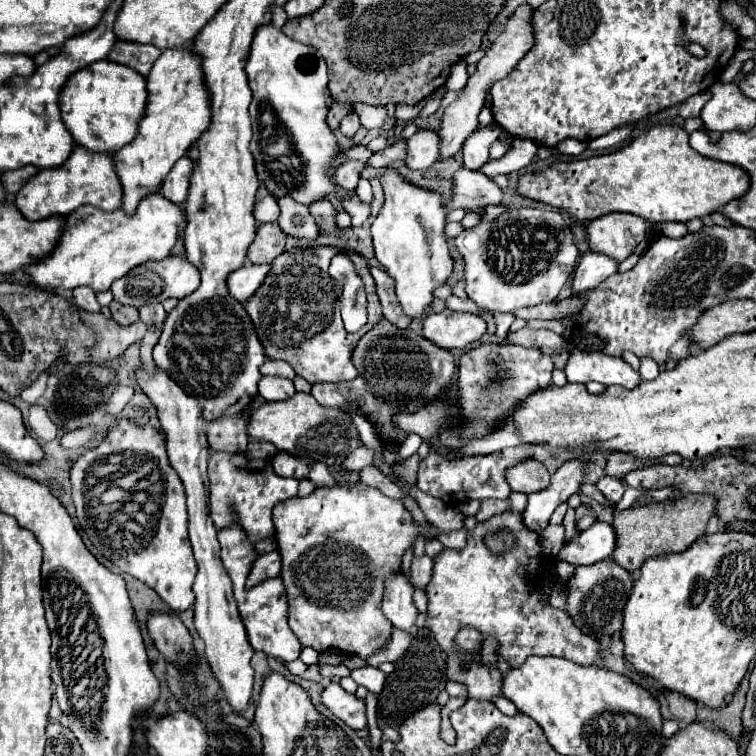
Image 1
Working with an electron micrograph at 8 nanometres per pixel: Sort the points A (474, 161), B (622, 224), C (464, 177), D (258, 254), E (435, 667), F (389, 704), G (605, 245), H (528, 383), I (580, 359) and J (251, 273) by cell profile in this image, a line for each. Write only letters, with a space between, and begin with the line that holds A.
A
B G
C
D
E F
H
I
J

